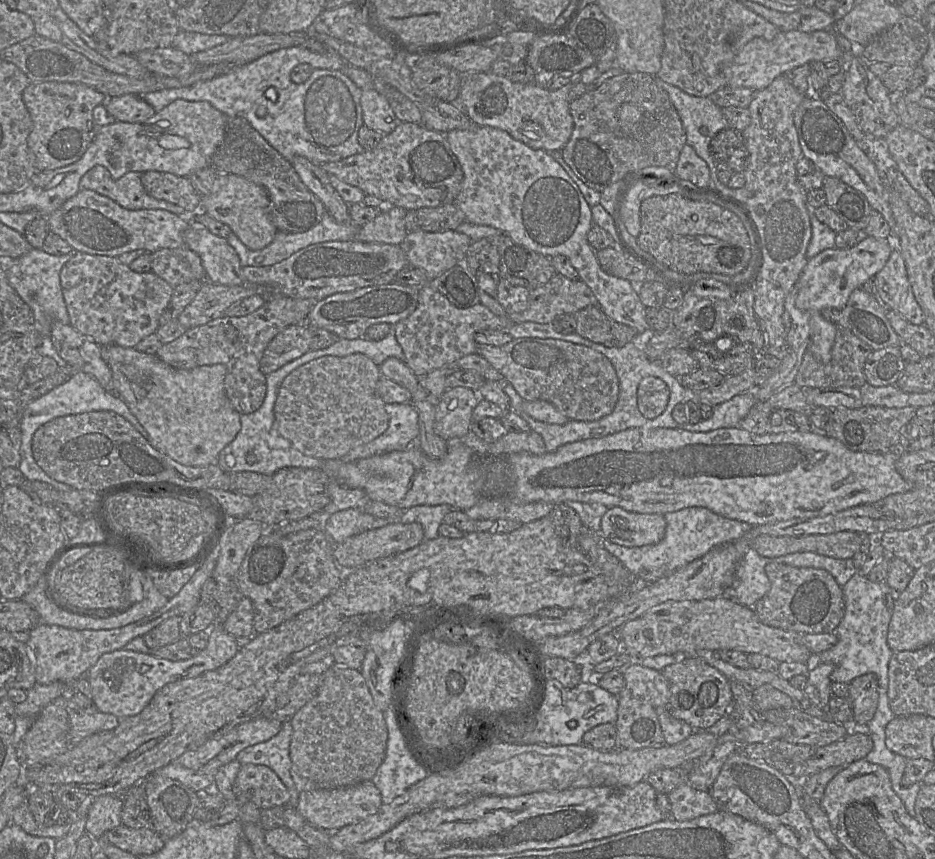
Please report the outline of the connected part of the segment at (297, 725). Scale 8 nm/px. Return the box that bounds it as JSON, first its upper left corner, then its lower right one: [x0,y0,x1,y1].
[290,665,388,792]

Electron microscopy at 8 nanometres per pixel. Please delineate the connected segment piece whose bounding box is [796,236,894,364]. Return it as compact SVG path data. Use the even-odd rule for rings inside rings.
M865 236L849 249L826 249L808 259L797 285L797 308L809 314L810 337L808 349L821 364L831 360L832 347L837 325L822 315L825 308L841 309L845 306L851 293L862 286L869 278L874 277L886 264L894 249L892 238L878 239Z

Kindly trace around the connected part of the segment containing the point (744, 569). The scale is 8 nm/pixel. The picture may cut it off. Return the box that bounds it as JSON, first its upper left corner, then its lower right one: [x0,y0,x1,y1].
[727,546,773,607]

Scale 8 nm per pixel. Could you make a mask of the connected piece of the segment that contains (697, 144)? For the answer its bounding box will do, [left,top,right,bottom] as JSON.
[656,77,728,175]

